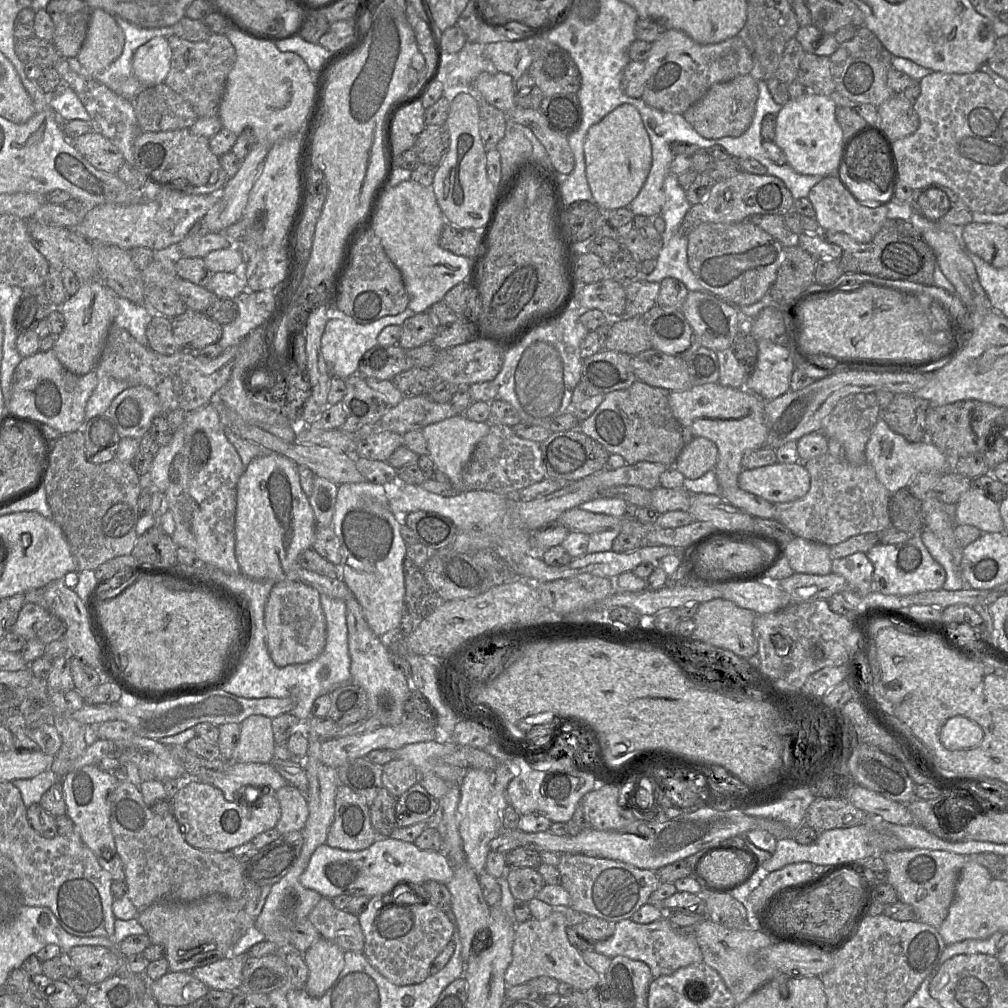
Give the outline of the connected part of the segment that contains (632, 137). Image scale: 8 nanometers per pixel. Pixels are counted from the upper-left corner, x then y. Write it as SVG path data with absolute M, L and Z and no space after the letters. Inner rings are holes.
M630 104L612 110L588 129L583 150L594 203L609 210L628 207L641 191L652 166L651 142L638 111Z

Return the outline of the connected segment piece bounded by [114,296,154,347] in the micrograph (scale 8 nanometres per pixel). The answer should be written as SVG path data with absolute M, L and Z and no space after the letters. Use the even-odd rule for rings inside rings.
M118 296L117 307L118 312L114 323L127 330L141 345L149 347L146 329L154 313L146 305L135 304Z

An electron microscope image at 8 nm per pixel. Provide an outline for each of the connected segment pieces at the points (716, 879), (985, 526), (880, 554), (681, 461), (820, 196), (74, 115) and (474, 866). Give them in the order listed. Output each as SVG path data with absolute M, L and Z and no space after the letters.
M713 851L698 863L696 875L715 889L725 891L744 884L751 876L754 863L741 852Z
M980 490L964 492L956 504L954 525L971 525L986 533L1003 533L1004 523L999 503L986 497Z
M920 535L913 536L906 542L899 544L878 543L866 555L874 568L873 591L886 595L907 596L943 588L946 572L931 556Z
M694 437L684 445L673 467L687 479L698 479L714 470L718 459L718 449L709 439Z
M825 176L809 191L820 231L842 232L858 242L870 242L887 219L886 205L871 206L858 201L837 176Z
M60 85L48 96L48 106L63 121L83 120L91 123L91 116L77 94L66 85Z
M467 769L460 784L458 828L466 862L477 876L485 871L490 841L503 831L503 814L507 806L506 791L499 792L494 787L494 771Z

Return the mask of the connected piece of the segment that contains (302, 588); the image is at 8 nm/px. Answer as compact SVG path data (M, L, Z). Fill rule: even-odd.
M284 580L272 585L264 609L266 645L278 667L307 663L317 658L326 641L326 622L319 592L295 580Z

